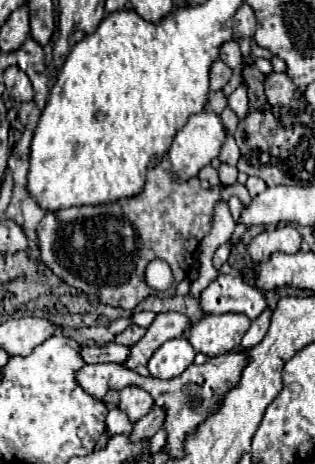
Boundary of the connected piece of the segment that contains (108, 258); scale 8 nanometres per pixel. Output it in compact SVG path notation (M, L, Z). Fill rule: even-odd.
M162 159L162 163L148 169L144 189L134 197L126 197L124 203L112 201L48 211L36 227L38 247L46 267L64 283L88 295L96 295L104 305L132 311L140 301L156 293L148 287L144 271L150 261L162 259L170 265L174 283L166 291L160 291L160 297L172 297L176 285L186 277L188 265L192 267L196 263L198 243L212 225L214 203L238 195L240 201L248 205L250 195L246 187L238 183L218 189L202 189L198 177L186 183L174 183L168 159ZM120 271L124 271L124 279Z

